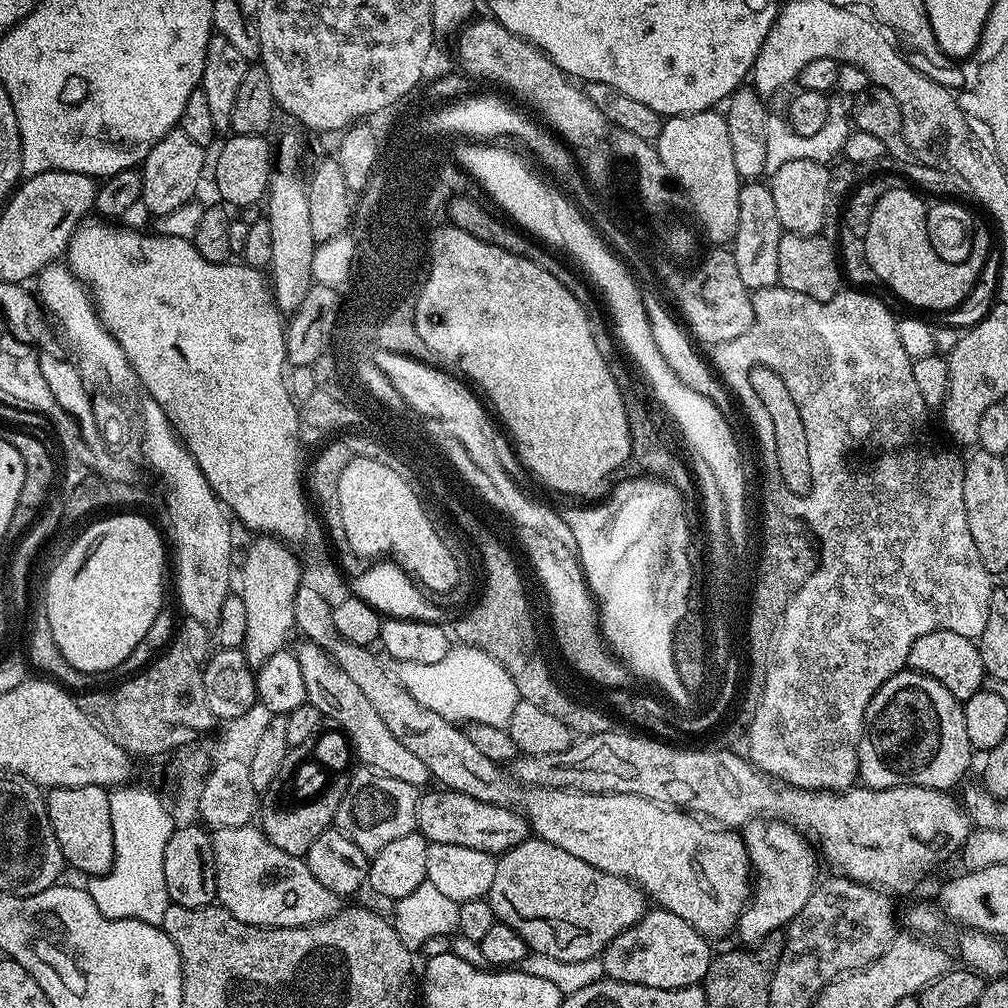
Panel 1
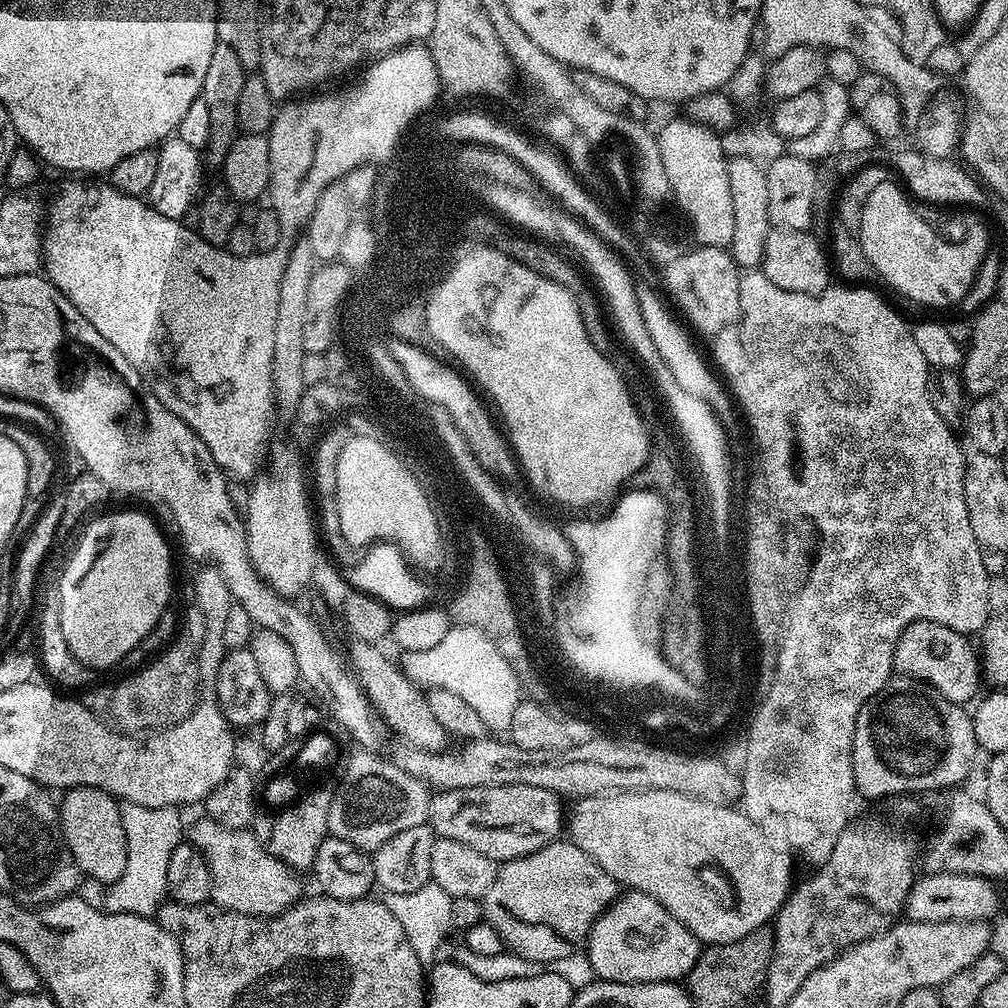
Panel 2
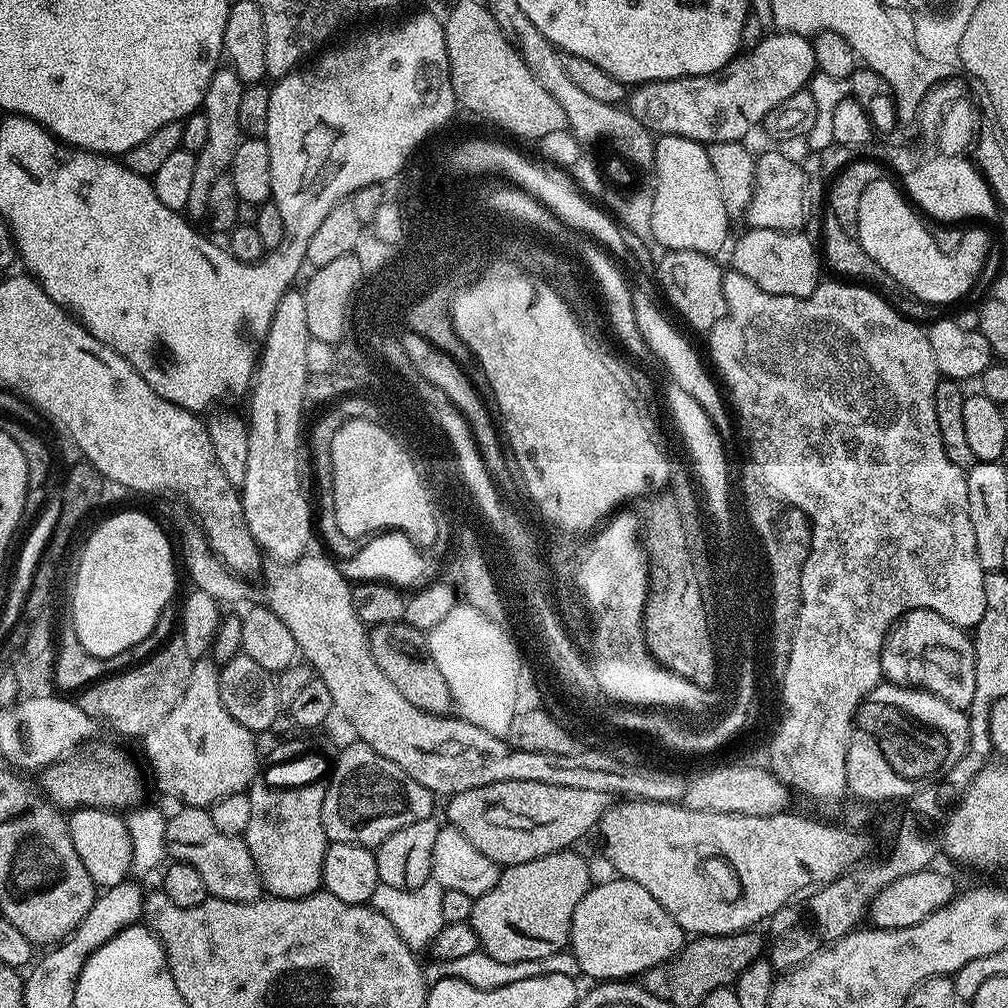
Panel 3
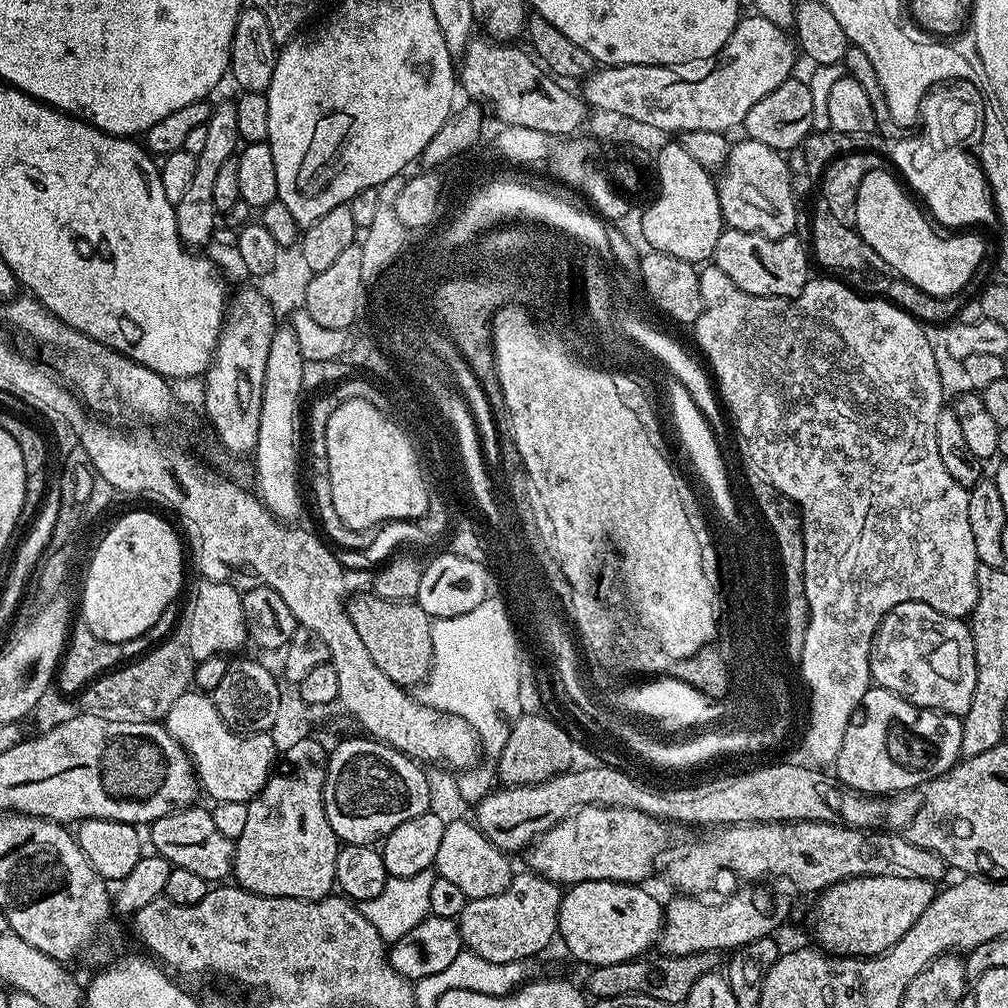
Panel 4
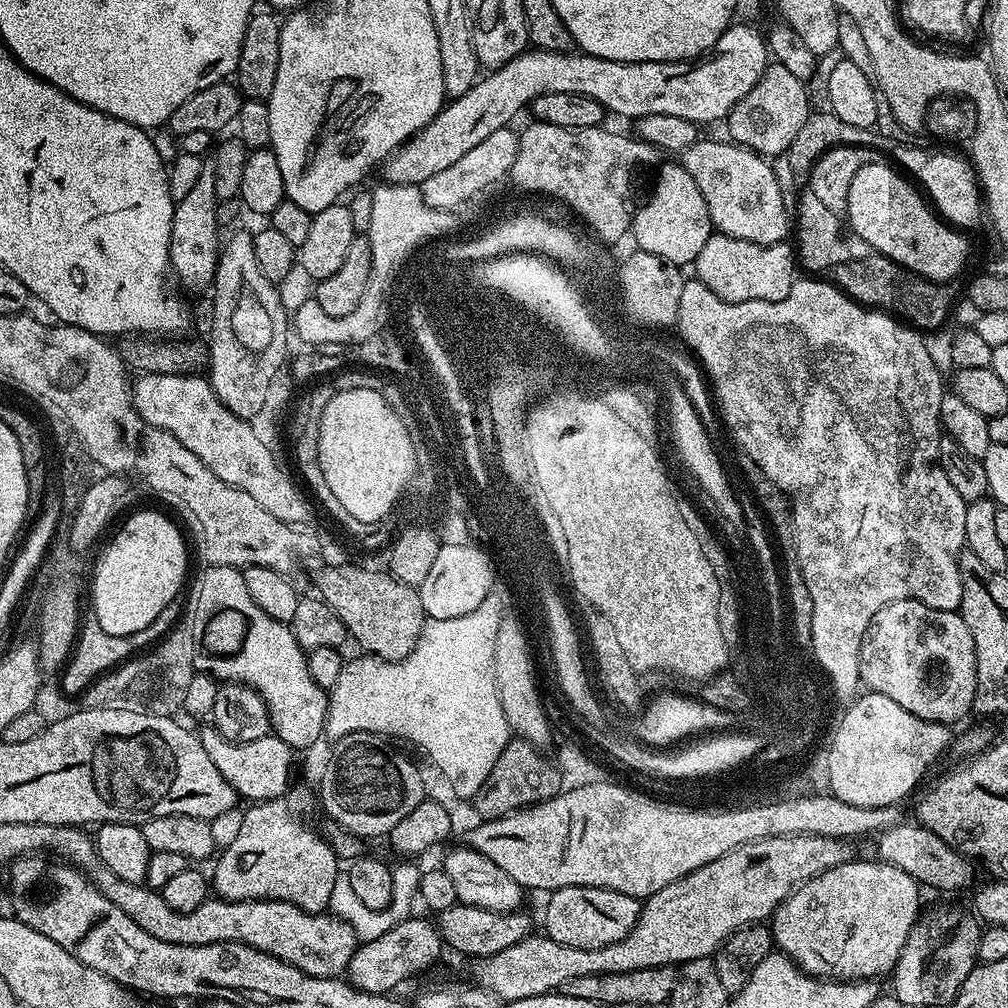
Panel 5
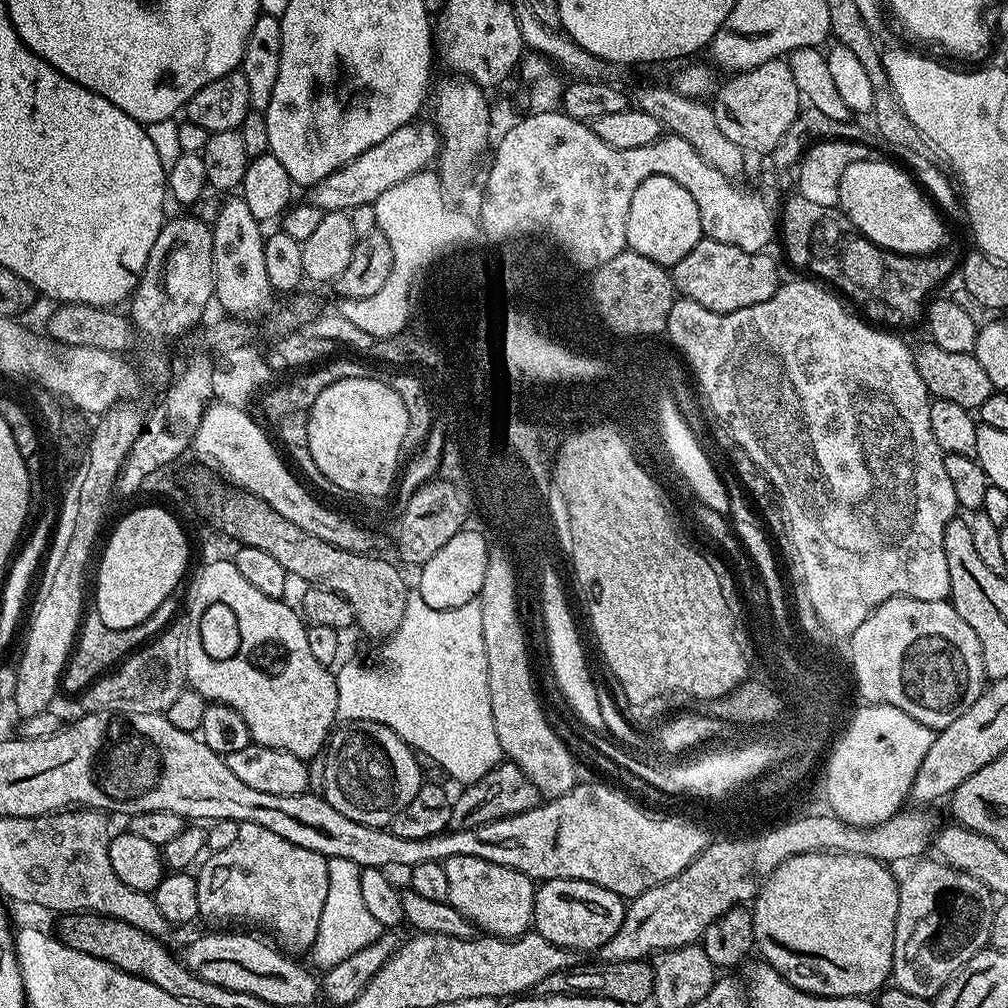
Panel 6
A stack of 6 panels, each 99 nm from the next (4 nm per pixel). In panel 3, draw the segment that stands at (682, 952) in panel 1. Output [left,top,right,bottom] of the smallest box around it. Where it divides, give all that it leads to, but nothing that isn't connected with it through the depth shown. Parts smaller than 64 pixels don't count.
[570,878,686,982]

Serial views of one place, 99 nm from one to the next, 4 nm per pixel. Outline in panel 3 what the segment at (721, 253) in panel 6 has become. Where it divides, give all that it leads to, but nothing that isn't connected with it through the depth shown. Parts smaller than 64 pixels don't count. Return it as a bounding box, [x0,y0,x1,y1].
[731,228,822,298]

